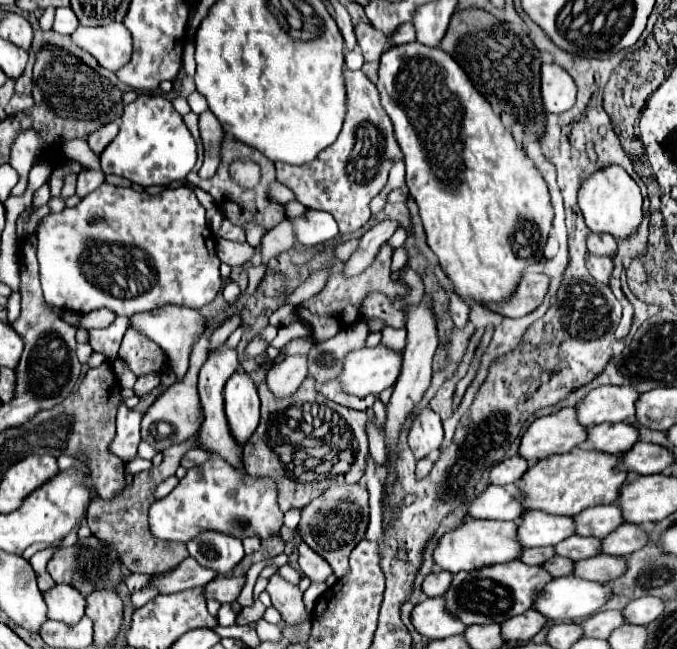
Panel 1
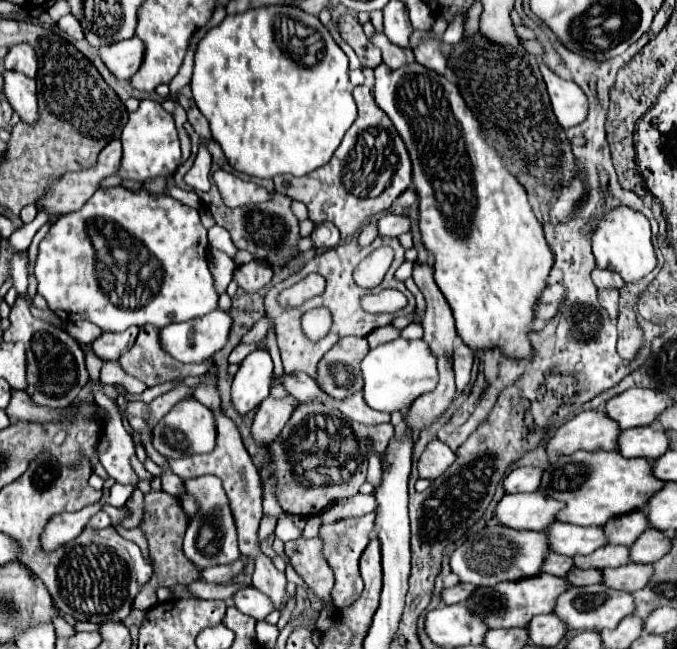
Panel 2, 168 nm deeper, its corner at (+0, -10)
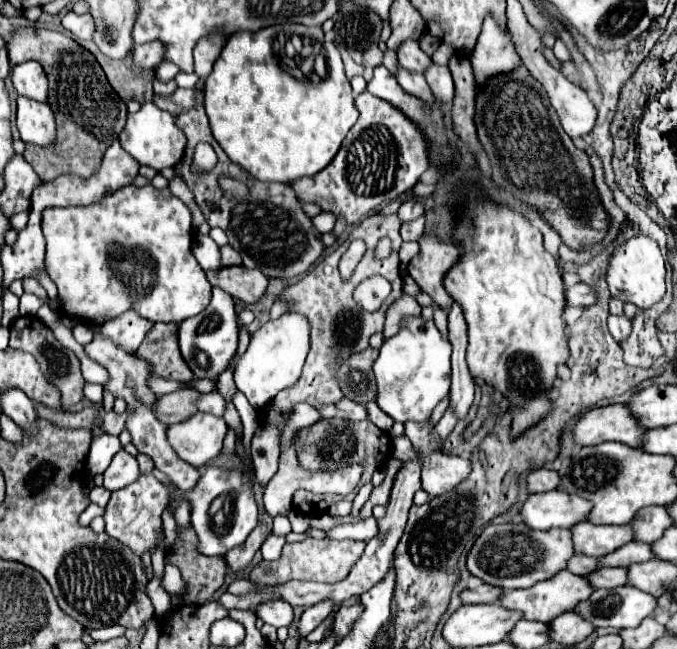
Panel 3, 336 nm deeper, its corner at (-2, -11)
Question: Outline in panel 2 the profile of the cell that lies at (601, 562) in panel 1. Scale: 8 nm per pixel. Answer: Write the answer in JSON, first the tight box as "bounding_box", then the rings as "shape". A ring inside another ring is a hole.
{"bounding_box":[603,562,653,592],"shape":[[[629,562],[627,566],[603,570],[603,584],[613,586],[615,590],[635,592],[635,590],[647,586],[651,576],[653,576],[653,566],[651,564]]]}

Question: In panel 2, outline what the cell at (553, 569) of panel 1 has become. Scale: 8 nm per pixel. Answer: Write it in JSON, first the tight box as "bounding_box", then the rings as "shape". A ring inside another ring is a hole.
{"bounding_box":[567,568,603,586],"shape":[[[573,568],[567,574],[567,580],[573,586],[589,586],[589,584],[601,584],[603,582],[603,574],[601,570],[583,570],[583,568]]]}

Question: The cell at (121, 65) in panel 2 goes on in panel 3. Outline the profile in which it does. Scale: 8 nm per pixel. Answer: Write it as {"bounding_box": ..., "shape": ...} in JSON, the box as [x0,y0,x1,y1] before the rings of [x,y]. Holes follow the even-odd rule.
{"bounding_box":[131,41,163,69],"shape":[[[159,41],[135,45],[131,51],[131,59],[139,69],[155,69],[163,61],[163,45]]]}

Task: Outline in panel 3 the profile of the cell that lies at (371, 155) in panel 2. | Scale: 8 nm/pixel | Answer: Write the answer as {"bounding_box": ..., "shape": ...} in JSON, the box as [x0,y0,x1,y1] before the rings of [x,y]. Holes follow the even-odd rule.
{"bounding_box":[291,91,427,227],"shape":[[[369,91],[355,97],[359,121],[347,133],[335,159],[317,175],[295,179],[291,183],[301,203],[315,203],[321,211],[343,217],[347,227],[359,223],[381,203],[395,201],[415,187],[427,171],[427,143],[421,131],[399,113],[391,103],[373,97]]]}

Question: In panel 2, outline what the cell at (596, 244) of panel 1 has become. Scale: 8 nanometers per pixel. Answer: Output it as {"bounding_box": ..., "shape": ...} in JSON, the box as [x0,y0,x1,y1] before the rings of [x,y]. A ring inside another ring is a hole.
{"bounding_box":[593,268,625,290],"shape":[[[595,268],[593,270],[593,282],[597,288],[615,288],[615,290],[621,290],[625,286],[625,282],[621,280],[621,276],[617,272],[611,272],[611,270],[599,270]]]}

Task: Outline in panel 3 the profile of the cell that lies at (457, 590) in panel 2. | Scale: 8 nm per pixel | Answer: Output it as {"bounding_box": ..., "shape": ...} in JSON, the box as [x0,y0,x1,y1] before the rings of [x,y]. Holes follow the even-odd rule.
{"bounding_box":[459,585,503,603],"shape":[[[481,585],[477,589],[467,589],[459,597],[463,603],[495,603],[503,589],[491,587],[491,585]]]}

